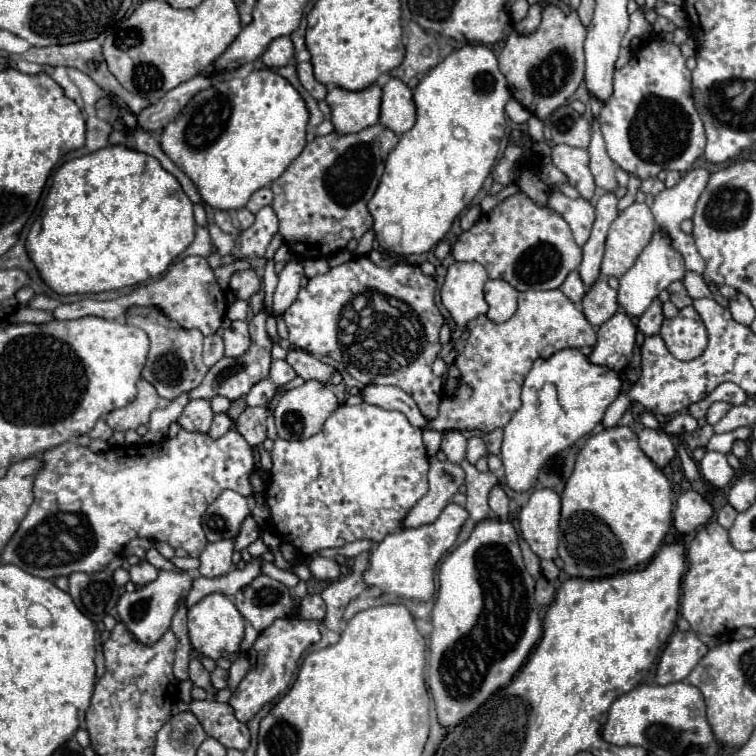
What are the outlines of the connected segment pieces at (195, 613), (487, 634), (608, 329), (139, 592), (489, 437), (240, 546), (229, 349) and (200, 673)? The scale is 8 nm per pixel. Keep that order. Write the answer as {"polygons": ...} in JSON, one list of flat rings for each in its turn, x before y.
{"polygons":[[[210,593,188,611,188,631,192,647,210,659,230,657,234,651,238,651,244,637,244,625,244,617,240,615,232,599,224,593]],[[498,519,478,523,470,539,446,555,438,569,438,583,438,599,432,611,434,629,430,635,428,687,436,703,440,725,454,727,470,717,496,689,512,681,514,673,540,639,542,623,538,603,534,601,534,577,530,577,522,563,518,535,510,523,500,523]],[[618,311,598,329,598,343,594,345,594,351,588,355,588,361,620,373,630,363,634,345,636,327,626,313]],[[172,569,172,571,160,571,158,573,158,579,144,585,144,587,138,587,134,593,124,593,118,601,118,619,122,619,128,629,134,633,134,637,140,641,140,643,156,643,168,629,170,629,170,621,172,621,172,615,178,611,180,607,180,601,184,601,188,597,192,589,192,577,182,571,182,569]],[[494,429,484,435,484,443,488,447,488,453,500,455,500,445,502,445,502,429]],[[246,517,242,523,242,527,235,539,234,549,242,551,247,548,250,543,254,543,258,539,258,525,252,517]],[[232,321,230,329,224,331,224,347,226,347,226,357,240,357,248,351,250,335,246,321]],[[192,659,192,661,190,661,190,679,192,679,192,683,194,683,196,687,206,689,208,693,214,693,214,691,216,691,214,685,210,683,210,673,202,667,200,659]]]}

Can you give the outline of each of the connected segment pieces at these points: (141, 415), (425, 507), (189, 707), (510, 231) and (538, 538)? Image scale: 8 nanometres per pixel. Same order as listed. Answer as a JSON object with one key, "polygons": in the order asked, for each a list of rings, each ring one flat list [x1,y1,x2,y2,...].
{"polygons":[[[140,379,138,381,138,395,132,403,128,403,122,409,114,409,112,413,106,415,106,423,114,429,114,431,128,431,128,429,136,429,138,425,146,425,150,419,150,413,154,409,162,409,168,407,168,399,160,397,156,393,156,389,146,381]],[[436,457,430,459,430,471,428,471,430,489,406,515,404,527,420,527,424,523,432,523,434,519,438,519,442,509,450,503,452,495,458,491,458,485,454,483,452,475,444,467,446,463,438,461]],[[216,699,204,701,177,702,172,707,172,714,192,711,196,719,202,723,208,737,220,741,226,749,244,751,250,745,250,731,244,723,234,717,234,709,228,703,218,703]],[[522,191,500,201,490,213,482,215,472,229,464,231,458,237,458,241,454,243,452,255,456,261,482,263,486,267,490,279,502,279,502,281,510,283,516,291,558,289,564,283,566,275,570,271,574,271,582,261,582,249,574,243,568,223,560,215,550,211,548,207,536,207]],[[536,489,520,511,520,531,540,559,558,557,560,495,552,489]]]}

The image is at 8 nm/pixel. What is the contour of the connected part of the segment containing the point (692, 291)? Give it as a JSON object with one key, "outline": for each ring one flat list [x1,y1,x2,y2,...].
{"outline":[[687,271,686,275,684,275,684,285,686,285,686,289,688,289,688,295,690,295,692,299,710,297,710,299,718,301,722,307,728,307,728,299,726,299,726,297,722,297,720,293,714,293,714,291,710,291,710,287,706,287,704,279,702,279,698,273]]}

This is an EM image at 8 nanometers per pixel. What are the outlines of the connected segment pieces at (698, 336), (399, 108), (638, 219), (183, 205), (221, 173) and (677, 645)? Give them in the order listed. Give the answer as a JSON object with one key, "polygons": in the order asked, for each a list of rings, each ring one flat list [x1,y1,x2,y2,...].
{"polygons":[[[692,305,681,309,675,318,664,319,660,337,680,361,696,359,706,349,706,327]],[[390,79,382,87,382,105,380,105,380,123,402,135,414,127,416,107,412,101,412,91,400,79]],[[632,203,628,209,618,213,608,231,602,275,622,277,650,243,654,231,656,223,646,203]],[[114,145,98,153,64,163,44,199,41,217,32,225,26,239,26,253,36,265,40,279,58,295,84,295,114,291,158,277,194,241,192,201,180,183,162,165,144,153]],[[260,69,252,71,246,79,230,77,226,81,218,81,216,87,200,91,192,103,188,103,180,115,162,129,160,147,192,179,206,205,222,211,234,211,244,207,254,191,278,179,302,153,306,145,306,125,306,105,298,91,278,73]],[[674,631,656,669,656,683,668,685,684,681,688,673,696,667,698,659,706,655,708,647,702,643,694,631]]]}

